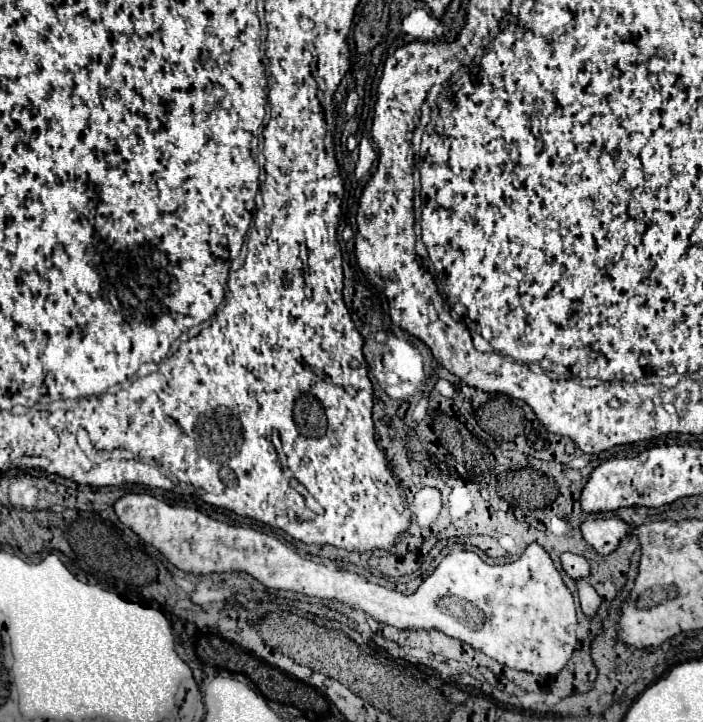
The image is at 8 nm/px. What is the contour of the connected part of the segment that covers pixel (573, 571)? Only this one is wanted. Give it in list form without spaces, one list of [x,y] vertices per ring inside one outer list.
[[[574,553],[562,555],[562,567],[572,579],[588,579],[590,571],[592,571],[588,559],[582,555],[574,555]]]

